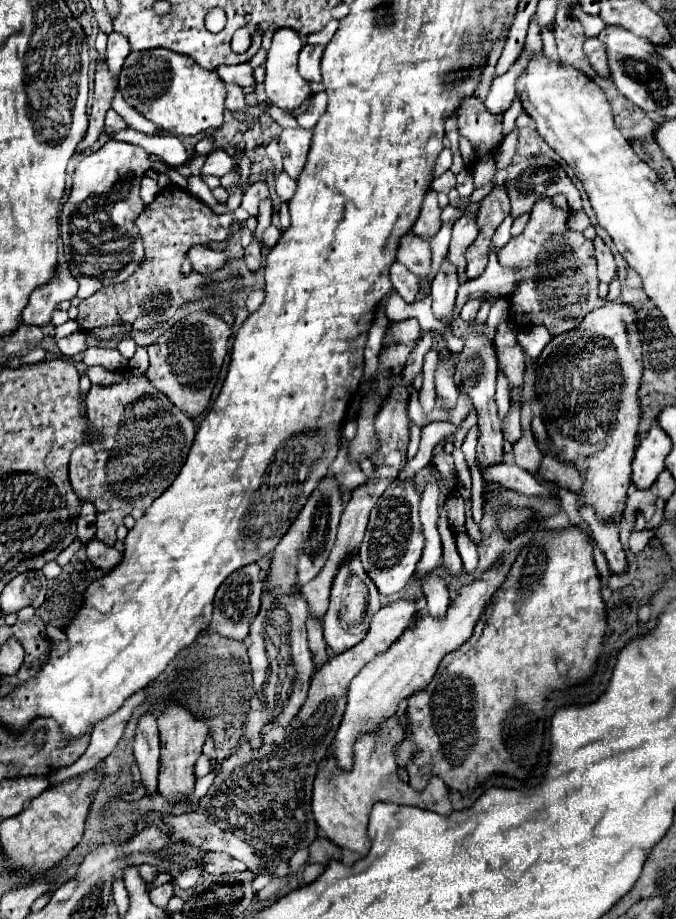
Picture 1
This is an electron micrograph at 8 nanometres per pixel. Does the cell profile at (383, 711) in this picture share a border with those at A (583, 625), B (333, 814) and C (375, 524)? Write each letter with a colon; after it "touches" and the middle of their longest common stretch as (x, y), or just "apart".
A: touches (472, 631)
B: touches (355, 740)
C: apart

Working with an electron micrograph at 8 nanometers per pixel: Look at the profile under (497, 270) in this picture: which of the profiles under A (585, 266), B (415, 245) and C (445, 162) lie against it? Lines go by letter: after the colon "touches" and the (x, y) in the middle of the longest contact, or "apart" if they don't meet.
A: touches (509, 267)
B: apart
C: apart

